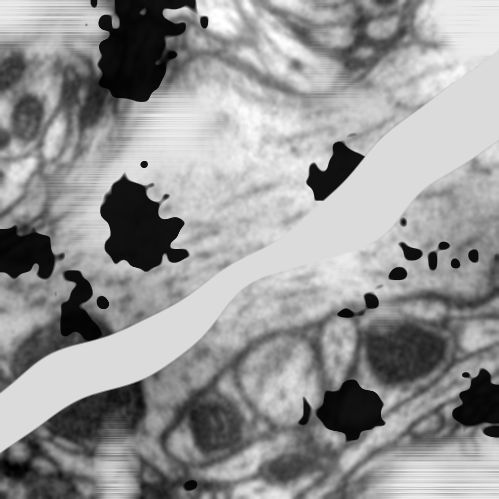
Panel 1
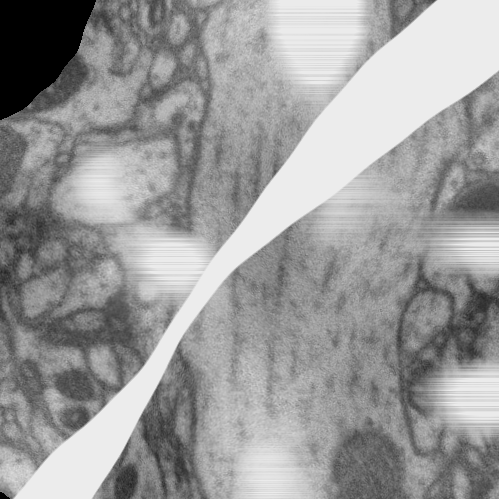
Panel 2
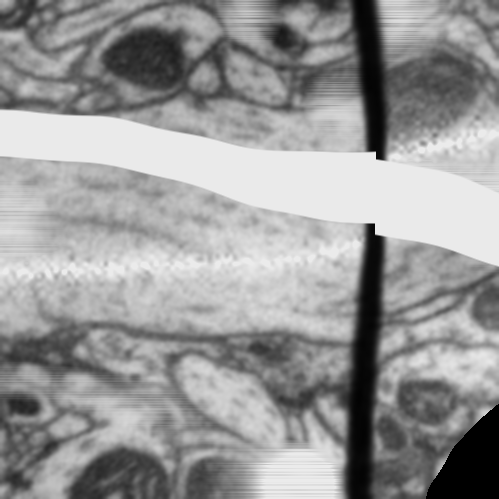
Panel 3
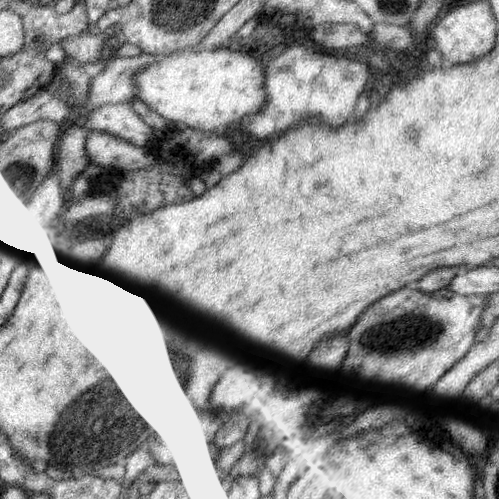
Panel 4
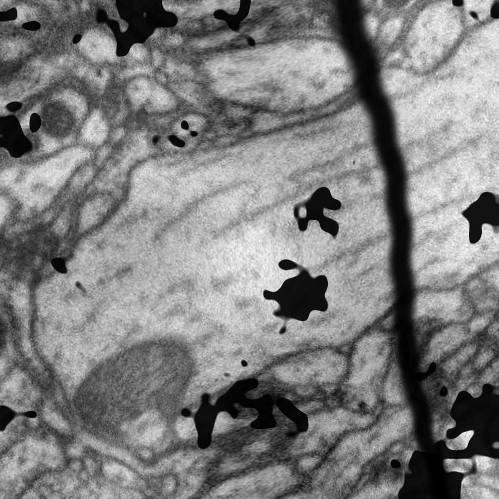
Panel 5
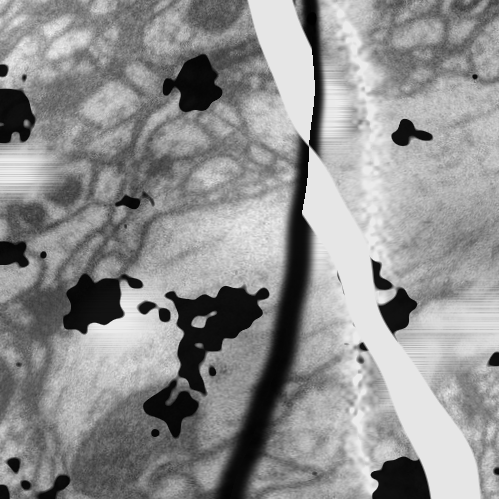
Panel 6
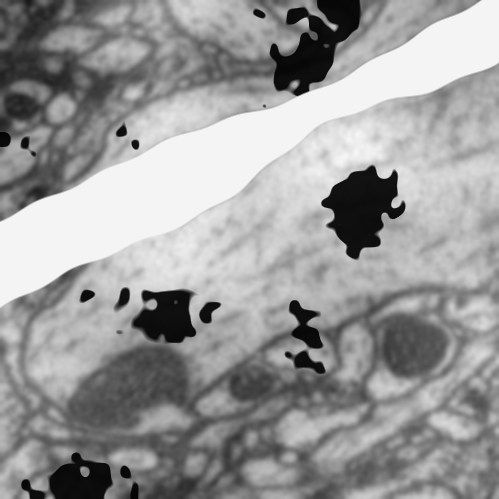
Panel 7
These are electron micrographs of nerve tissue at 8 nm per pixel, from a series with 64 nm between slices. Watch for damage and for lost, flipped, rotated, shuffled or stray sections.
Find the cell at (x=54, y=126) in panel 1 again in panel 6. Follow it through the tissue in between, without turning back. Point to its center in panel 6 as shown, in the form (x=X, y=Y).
(x=108, y=181)

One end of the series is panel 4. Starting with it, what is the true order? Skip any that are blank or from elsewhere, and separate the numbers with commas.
4, 3, 1, 2, 7, 5, 6

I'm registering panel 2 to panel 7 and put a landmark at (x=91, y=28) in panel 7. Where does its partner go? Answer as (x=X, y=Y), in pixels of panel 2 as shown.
(x=38, y=278)

